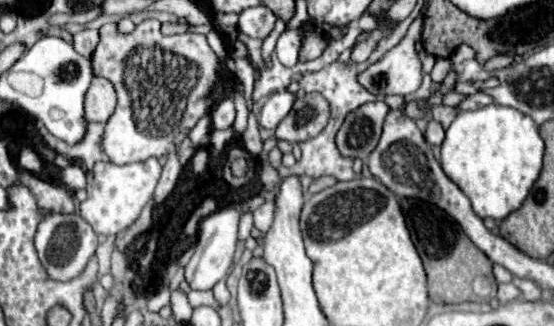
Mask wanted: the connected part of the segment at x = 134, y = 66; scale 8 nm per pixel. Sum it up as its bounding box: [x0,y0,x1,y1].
[92,19,222,165]

